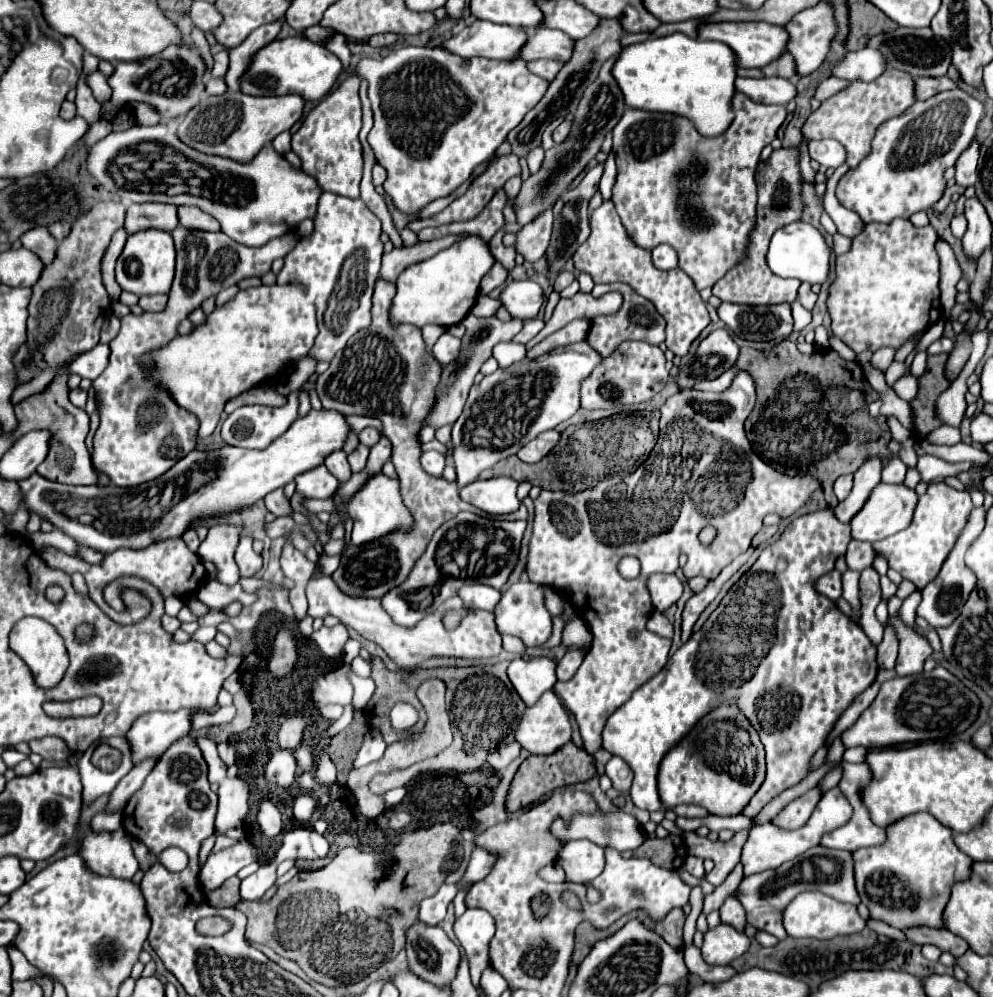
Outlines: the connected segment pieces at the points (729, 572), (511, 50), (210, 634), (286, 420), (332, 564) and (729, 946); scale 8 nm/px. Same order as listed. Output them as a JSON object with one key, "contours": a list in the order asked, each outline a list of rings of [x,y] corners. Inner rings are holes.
{"contours":[[[[750,547],[748,551],[741,554],[741,557],[735,559],[733,566],[725,567],[721,573],[707,583],[707,587],[701,591],[701,593],[695,593],[687,603],[685,603],[685,611],[683,611],[683,635],[681,639],[687,641],[691,637],[691,631],[693,631],[693,625],[695,621],[699,619],[699,615],[705,611],[705,607],[717,597],[719,589],[723,584],[731,578],[731,576],[737,572],[750,558],[753,553],[753,548]]],[[[475,21],[473,25],[461,29],[451,39],[443,41],[441,47],[463,59],[471,57],[513,59],[525,41],[527,35],[517,27],[495,25],[489,21]]],[[[200,627],[198,630],[191,636],[191,640],[198,641],[203,645],[207,644],[214,639],[217,634],[216,627]]],[[[299,389],[287,395],[287,405],[283,407],[263,407],[263,405],[245,405],[233,411],[221,425],[221,437],[227,445],[245,447],[245,449],[265,449],[273,439],[277,439],[281,433],[285,433],[291,423],[299,417]]],[[[322,554],[319,556],[318,563],[320,565],[318,567],[320,573],[322,575],[330,576],[337,569],[340,563],[340,556],[329,556],[326,554]]],[[[719,923],[717,927],[709,929],[703,937],[703,959],[711,965],[725,965],[733,959],[741,957],[751,945],[751,939],[737,931],[735,927],[729,927],[727,923]]]]}

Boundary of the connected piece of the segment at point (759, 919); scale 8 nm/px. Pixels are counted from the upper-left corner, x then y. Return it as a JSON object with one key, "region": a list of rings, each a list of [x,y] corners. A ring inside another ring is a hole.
{"region":[[[817,845],[809,851],[805,851],[803,855],[799,855],[797,859],[783,863],[777,869],[769,869],[769,871],[761,871],[761,873],[743,877],[737,887],[737,899],[741,901],[741,905],[747,913],[747,923],[751,923],[755,929],[775,935],[777,939],[785,939],[787,933],[783,927],[783,911],[791,903],[791,899],[803,891],[821,891],[839,901],[857,905],[859,895],[857,895],[855,879],[853,879],[851,853],[825,849],[825,847]]]}

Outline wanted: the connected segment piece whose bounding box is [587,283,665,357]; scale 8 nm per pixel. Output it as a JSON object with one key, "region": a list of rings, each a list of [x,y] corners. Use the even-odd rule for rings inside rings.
{"region":[[[609,283],[609,285],[595,285],[591,295],[593,297],[601,297],[609,291],[619,291],[623,295],[623,305],[619,307],[617,313],[611,313],[611,315],[597,315],[593,321],[591,321],[591,329],[589,329],[589,345],[593,349],[597,349],[603,357],[605,355],[611,355],[623,341],[629,341],[629,339],[641,339],[641,341],[647,341],[651,345],[661,345],[665,341],[665,319],[657,313],[657,309],[653,307],[653,303],[641,295],[637,295],[629,285],[625,283]]]}

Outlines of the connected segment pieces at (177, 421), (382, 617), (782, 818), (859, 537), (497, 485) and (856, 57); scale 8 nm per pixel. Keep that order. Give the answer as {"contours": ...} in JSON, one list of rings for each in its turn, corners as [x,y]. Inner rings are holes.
{"contours":[[[[175,227],[171,231],[177,249],[175,279],[169,289],[169,301],[165,311],[141,313],[121,319],[119,335],[109,343],[109,365],[97,381],[95,391],[101,399],[101,423],[93,435],[93,465],[109,477],[117,487],[133,487],[139,483],[161,477],[169,467],[195,449],[199,421],[185,409],[181,409],[163,389],[143,381],[139,359],[151,349],[159,349],[177,335],[177,325],[201,305],[209,295],[217,295],[221,289],[235,285],[245,277],[261,277],[271,269],[277,257],[285,257],[297,243],[299,235],[289,231],[281,239],[273,239],[261,247],[247,247],[235,243],[225,233],[207,233],[199,229]]],[[[313,577],[307,583],[305,589],[307,601],[309,601],[309,615],[315,617],[327,617],[333,615],[337,617],[343,625],[348,628],[355,629],[363,639],[375,641],[397,665],[409,669],[419,665],[421,661],[433,657],[433,655],[451,655],[451,657],[467,657],[467,659],[485,659],[485,657],[495,657],[503,651],[501,647],[501,635],[495,629],[495,619],[489,611],[469,611],[461,625],[455,631],[447,631],[441,623],[441,617],[447,609],[461,609],[463,603],[461,599],[455,595],[453,599],[447,599],[437,611],[433,611],[433,615],[427,615],[425,619],[421,619],[421,623],[417,623],[415,627],[401,627],[397,623],[393,623],[387,615],[387,611],[381,607],[379,599],[365,599],[365,597],[351,597],[345,595],[331,577]]],[[[817,789],[807,791],[805,795],[801,795],[799,799],[791,801],[789,805],[785,805],[773,819],[771,823],[781,827],[781,829],[799,829],[801,825],[807,823],[807,819],[811,817],[815,805],[819,803],[821,795],[817,795]]],[[[879,483],[869,501],[863,505],[863,509],[851,519],[851,537],[855,541],[881,541],[901,529],[905,529],[911,523],[913,517],[913,507],[917,503],[917,493],[913,489],[907,489],[905,485],[887,485],[887,483]]],[[[493,477],[493,479],[475,479],[465,485],[459,495],[467,503],[491,515],[505,515],[519,509],[521,501],[517,499],[517,481],[509,477]]],[[[875,49],[845,53],[831,69],[831,75],[845,81],[873,81],[887,69],[883,55]]]]}

